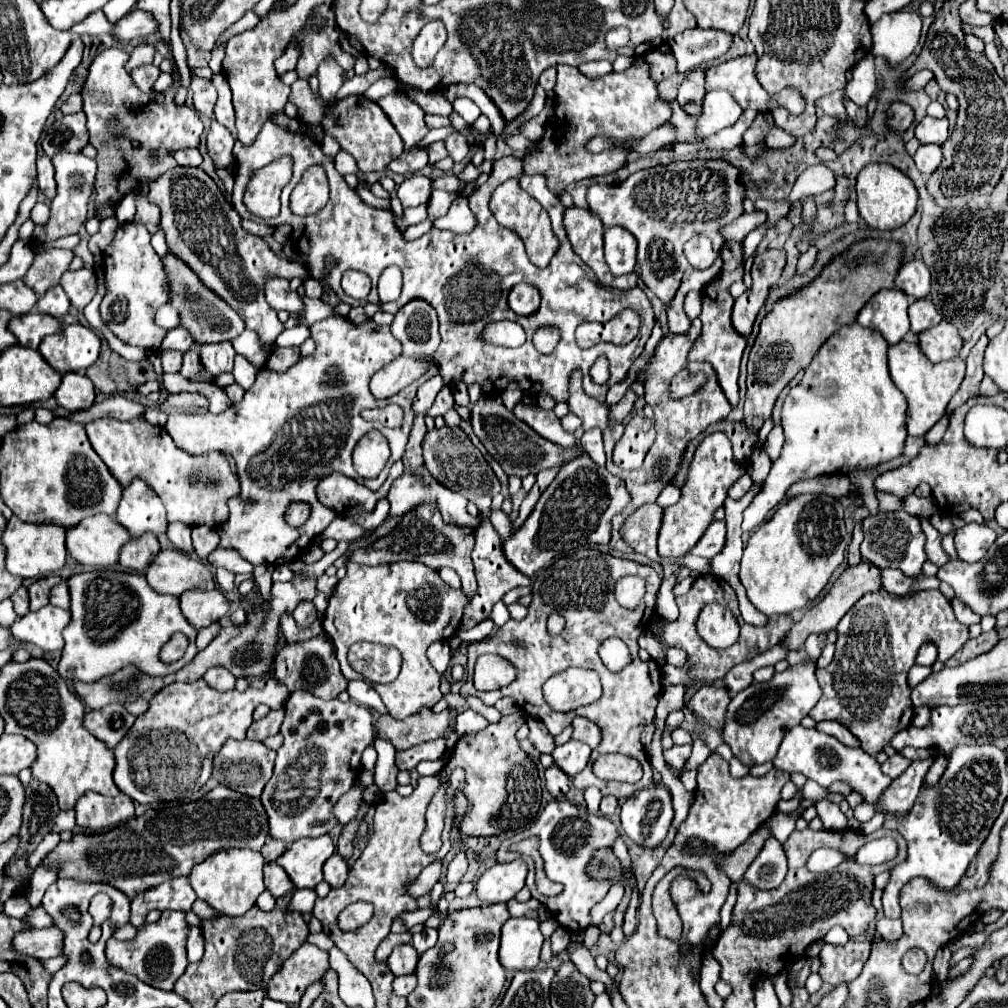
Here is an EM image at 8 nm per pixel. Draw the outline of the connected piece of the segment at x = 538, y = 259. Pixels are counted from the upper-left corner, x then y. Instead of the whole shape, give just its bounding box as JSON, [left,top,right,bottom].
[491,179,559,267]

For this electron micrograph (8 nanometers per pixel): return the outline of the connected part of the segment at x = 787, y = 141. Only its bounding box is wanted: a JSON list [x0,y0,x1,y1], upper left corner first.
[765,127,795,149]

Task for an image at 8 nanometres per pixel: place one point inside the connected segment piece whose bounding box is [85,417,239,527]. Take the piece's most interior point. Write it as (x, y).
(194, 489)

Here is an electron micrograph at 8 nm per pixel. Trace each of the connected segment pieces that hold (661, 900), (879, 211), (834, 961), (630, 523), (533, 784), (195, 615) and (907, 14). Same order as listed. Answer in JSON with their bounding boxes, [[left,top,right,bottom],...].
[[653,867,709,939],[855,163,919,231],[819,939,871,987],[621,503,661,561],[453,709,541,837],[181,589,229,629],[871,11,921,69]]

